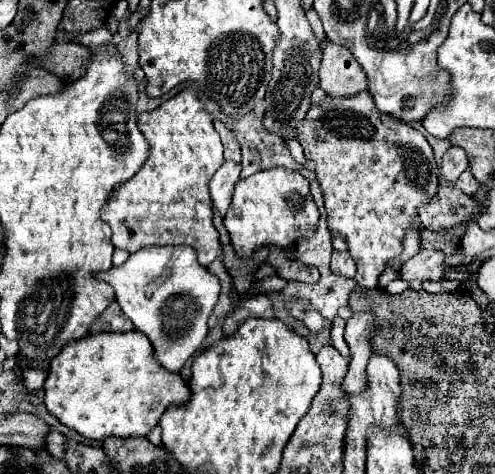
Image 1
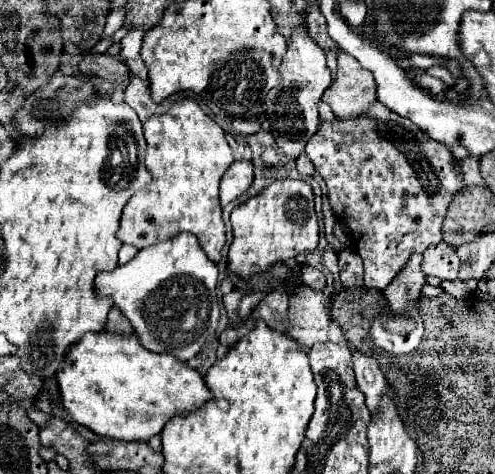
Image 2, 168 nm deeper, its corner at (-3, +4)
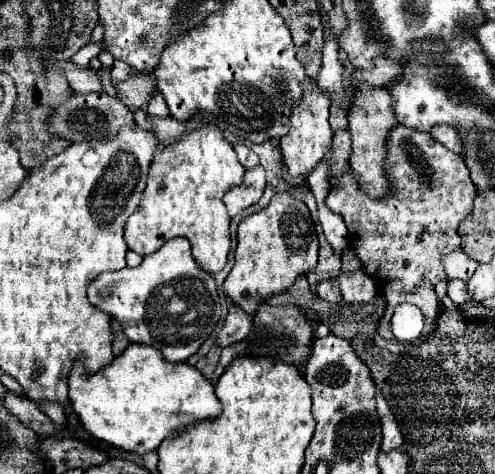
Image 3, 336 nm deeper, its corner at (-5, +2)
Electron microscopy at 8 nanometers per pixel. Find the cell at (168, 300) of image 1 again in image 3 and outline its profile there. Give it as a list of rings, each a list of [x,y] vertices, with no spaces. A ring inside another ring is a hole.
[[[187,238],[169,240],[137,268],[103,272],[89,286],[89,302],[115,318],[131,342],[155,346],[169,362],[185,362],[193,356],[221,316],[215,280],[197,266]]]

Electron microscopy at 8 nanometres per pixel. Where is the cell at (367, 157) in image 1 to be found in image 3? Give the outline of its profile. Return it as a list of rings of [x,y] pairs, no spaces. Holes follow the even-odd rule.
[[[399,124],[387,136],[387,150],[389,150],[389,156],[387,156],[389,162],[385,164],[385,170],[393,178],[393,192],[389,198],[381,198],[381,200],[369,198],[359,188],[353,174],[347,172],[345,176],[339,178],[339,184],[329,192],[327,206],[335,214],[339,214],[347,224],[351,246],[359,256],[361,264],[365,266],[363,270],[369,276],[375,276],[383,282],[401,280],[403,292],[419,290],[423,282],[435,288],[441,280],[447,280],[447,274],[441,266],[441,258],[453,250],[463,248],[461,236],[459,236],[459,224],[463,218],[471,214],[477,190],[469,178],[469,170],[463,158],[447,150],[441,142],[433,140],[425,132],[417,132],[413,128]]]

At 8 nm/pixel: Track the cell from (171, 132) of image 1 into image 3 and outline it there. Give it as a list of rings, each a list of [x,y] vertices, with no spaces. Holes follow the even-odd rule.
[[[205,126],[185,134],[179,142],[159,146],[147,176],[147,188],[139,208],[129,216],[125,226],[127,246],[149,256],[167,240],[185,236],[195,252],[195,262],[209,274],[217,274],[227,264],[229,256],[229,214],[223,204],[223,194],[243,182],[245,168],[239,164],[233,146],[215,126]]]

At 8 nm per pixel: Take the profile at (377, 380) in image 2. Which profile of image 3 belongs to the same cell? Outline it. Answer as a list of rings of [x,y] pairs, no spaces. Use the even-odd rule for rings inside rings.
[[[377,390],[377,412],[381,418],[381,426],[383,426],[383,442],[381,442],[381,452],[389,452],[389,450],[397,450],[403,446],[403,436],[399,432],[399,426],[381,394],[381,390]]]

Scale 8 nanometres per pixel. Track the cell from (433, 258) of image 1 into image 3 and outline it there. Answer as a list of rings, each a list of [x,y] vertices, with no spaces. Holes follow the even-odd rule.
[[[463,250],[451,252],[443,258],[443,268],[451,280],[459,278],[459,280],[467,282],[473,276],[473,272],[477,270],[477,266],[479,266],[479,262],[471,260]]]

